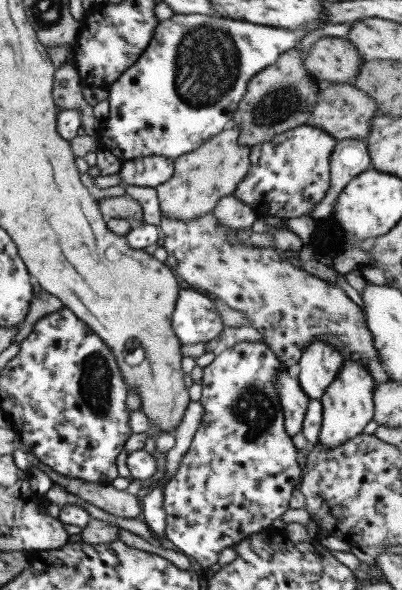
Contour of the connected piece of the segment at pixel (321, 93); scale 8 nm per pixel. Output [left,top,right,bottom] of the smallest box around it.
[308,82,377,141]

